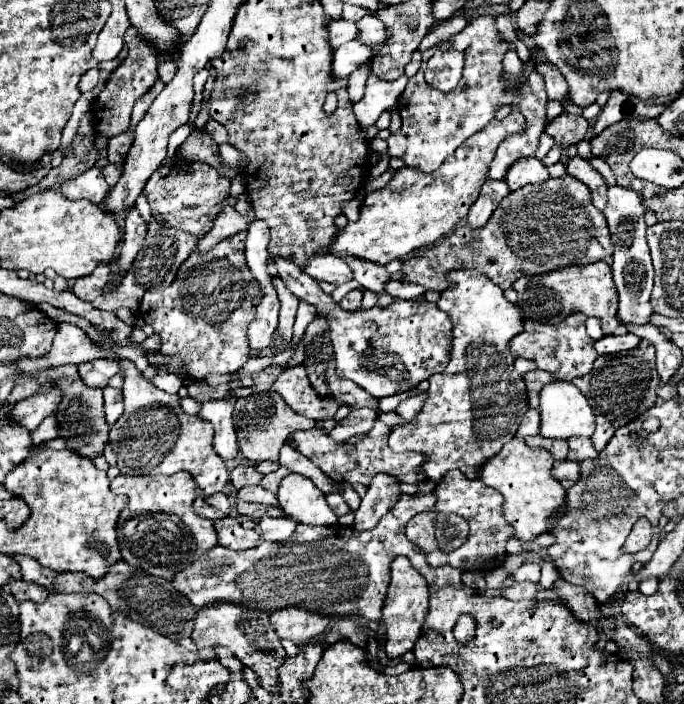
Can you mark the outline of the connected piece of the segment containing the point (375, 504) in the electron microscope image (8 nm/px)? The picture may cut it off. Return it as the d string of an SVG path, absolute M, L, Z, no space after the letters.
M377 473L367 487L367 495L361 501L361 507L355 511L355 529L373 529L377 521L399 501L401 487L397 477L387 473Z

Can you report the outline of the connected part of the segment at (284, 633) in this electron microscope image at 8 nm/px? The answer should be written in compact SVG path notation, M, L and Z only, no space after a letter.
M277 609L271 613L271 623L277 631L277 637L291 639L299 647L323 633L325 627L329 627L329 621L329 617L307 613L305 609Z

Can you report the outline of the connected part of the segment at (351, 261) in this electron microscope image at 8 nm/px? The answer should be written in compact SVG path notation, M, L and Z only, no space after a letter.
M347 257L347 265L353 271L353 279L359 281L367 291L383 293L385 283L389 281L389 273L383 265L375 265L371 261L359 261L359 257Z

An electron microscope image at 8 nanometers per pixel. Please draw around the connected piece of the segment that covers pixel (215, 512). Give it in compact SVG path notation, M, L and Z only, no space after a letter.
M197 497L197 499L195 499L193 509L195 509L195 513L199 513L201 517L211 519L211 521L217 521L217 519L221 519L221 517L223 517L223 513L219 513L219 509L215 509L215 507L207 505L203 497Z

